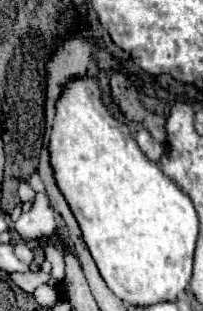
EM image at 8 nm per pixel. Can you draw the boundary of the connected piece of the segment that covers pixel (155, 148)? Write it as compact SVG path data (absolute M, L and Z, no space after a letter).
M145 129L137 131L135 141L137 141L139 149L145 153L145 157L147 157L149 161L153 161L153 163L157 163L157 161L159 161L161 153L163 153L163 147L161 147L161 143L157 143L157 141L155 141L155 139L145 131Z

